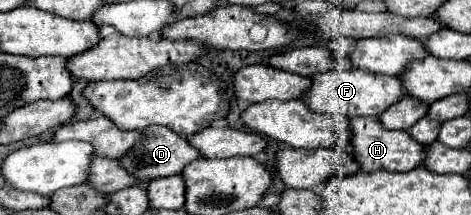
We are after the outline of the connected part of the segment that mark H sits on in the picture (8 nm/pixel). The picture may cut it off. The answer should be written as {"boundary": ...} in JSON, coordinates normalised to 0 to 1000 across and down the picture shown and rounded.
{"boundary":[[[741,544],[741,712],[779,805],[788,795],[868,795],[894,767],[902,674],[868,647],[864,609],[826,609],[809,591],[805,544]]]}

